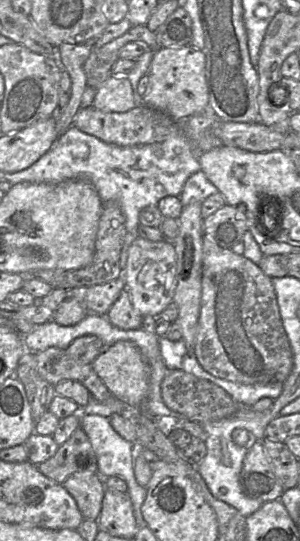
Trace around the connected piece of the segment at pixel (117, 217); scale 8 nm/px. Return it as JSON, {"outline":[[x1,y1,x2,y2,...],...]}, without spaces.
{"outline":[[116,202,103,203,102,214,99,220,99,227,95,243,95,253,91,264,81,269,62,270,47,269,38,270,31,276,35,276,46,283,53,289,72,289,82,286,93,286,104,284,121,277,121,269,119,265,120,253,124,244,126,235,125,215]]}

